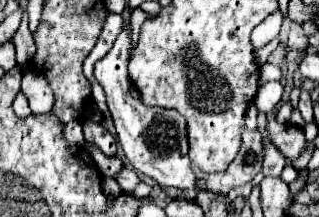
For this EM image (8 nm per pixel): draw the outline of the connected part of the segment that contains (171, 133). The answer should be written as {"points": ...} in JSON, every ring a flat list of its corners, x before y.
{"points":[[126,25,124,31,118,35,110,53,94,65,94,77,106,93,106,105,112,113,118,141,124,149,126,159,138,173,148,175,160,187,176,187,180,191,180,199,194,201,198,195,198,183,196,183,194,171,190,169,186,125,182,121,182,115,170,109,146,107,138,99,130,97,132,83,126,71,130,47,132,47,132,33,130,33,130,27]]}

